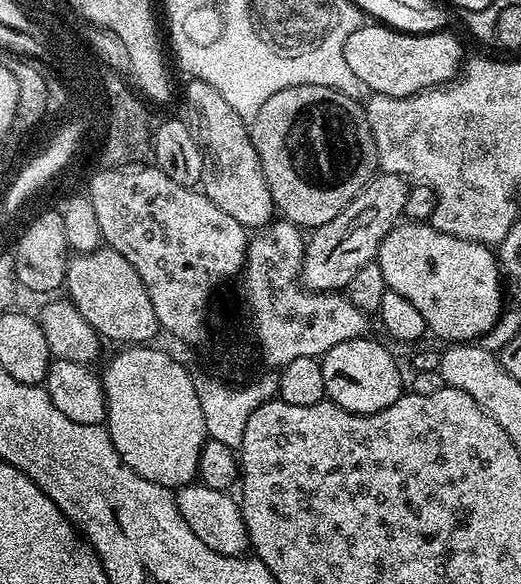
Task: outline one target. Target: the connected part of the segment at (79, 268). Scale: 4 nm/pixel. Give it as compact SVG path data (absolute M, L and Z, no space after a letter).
M98 248L86 254L70 257L69 267L65 273L63 287L68 301L83 316L102 339L110 338L117 344L149 344L159 334L155 308L139 272L119 256L119 252L108 248Z

